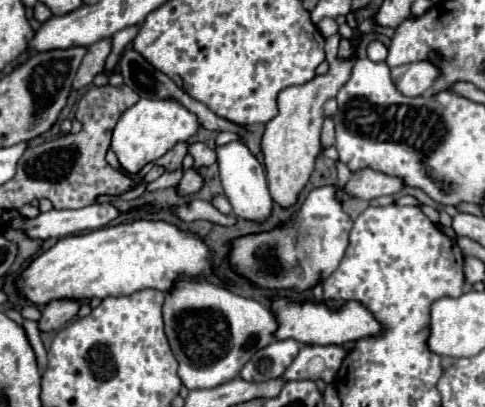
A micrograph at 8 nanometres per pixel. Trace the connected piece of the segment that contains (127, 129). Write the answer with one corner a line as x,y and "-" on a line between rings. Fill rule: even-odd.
141,99
133,107
129,107
119,123
113,129
113,143
111,149
119,157
119,163
125,171
137,173
143,165
157,161
163,157
175,143
189,141
199,129
197,115
187,111
175,99

